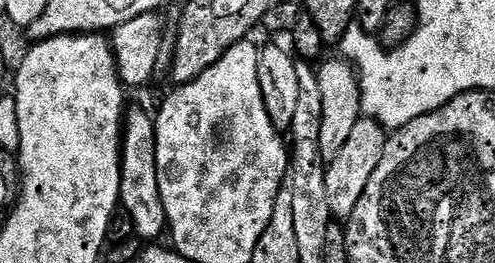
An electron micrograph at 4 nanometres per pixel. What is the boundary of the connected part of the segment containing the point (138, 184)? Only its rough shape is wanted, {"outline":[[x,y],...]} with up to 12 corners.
{"outline":[[141,107],[121,132],[121,201],[136,238],[167,231],[157,125]]}

